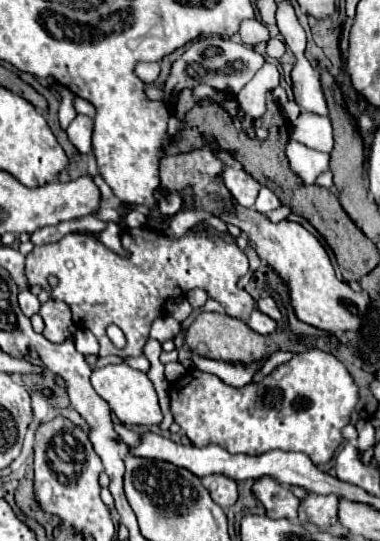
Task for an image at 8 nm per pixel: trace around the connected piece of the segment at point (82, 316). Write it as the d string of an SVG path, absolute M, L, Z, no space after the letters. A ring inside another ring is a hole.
M141 226L141 228L135 228L135 230L123 230L121 232L121 244L127 250L127 256L115 254L113 250L105 248L95 238L83 236L83 234L67 234L59 242L35 246L25 258L27 284L29 286L41 286L41 290L49 292L49 296L53 300L65 302L73 312L75 326L77 328L87 328L97 336L97 340L101 344L99 356L109 356L109 354L141 356L143 354L143 346L145 346L145 342L149 338L151 322L155 318L159 318L161 314L165 314L163 302L167 300L167 296L173 296L173 298L185 296L191 288L203 288L209 294L209 298L219 300L221 306L225 308L225 314L229 314L233 318L247 320L251 316L251 312L255 308L255 302L245 290L241 290L237 286L239 278L247 274L249 262L247 262L245 252L237 246L235 240L225 238L225 236L217 236L213 240L211 236L207 236L205 232L199 232L199 230L189 230L187 236L179 238L179 240L171 240L159 230L149 230L149 228ZM49 274L59 278L59 286L55 286L55 288L49 286L49 282L47 282ZM109 324L117 324L123 330L123 334L127 336L127 346L123 350L115 348L111 344L111 340L107 338L105 328Z

